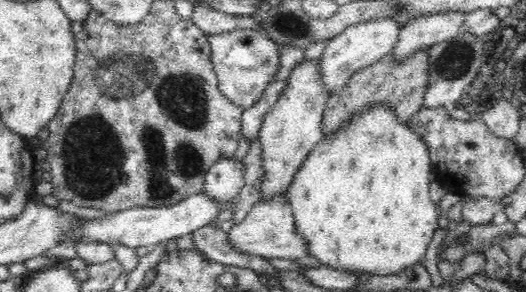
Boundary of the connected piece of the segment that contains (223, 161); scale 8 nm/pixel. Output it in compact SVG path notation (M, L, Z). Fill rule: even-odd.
M237 155L222 156L217 159L205 177L205 194L221 200L231 202L234 200L245 183L245 171L243 160L237 159Z

